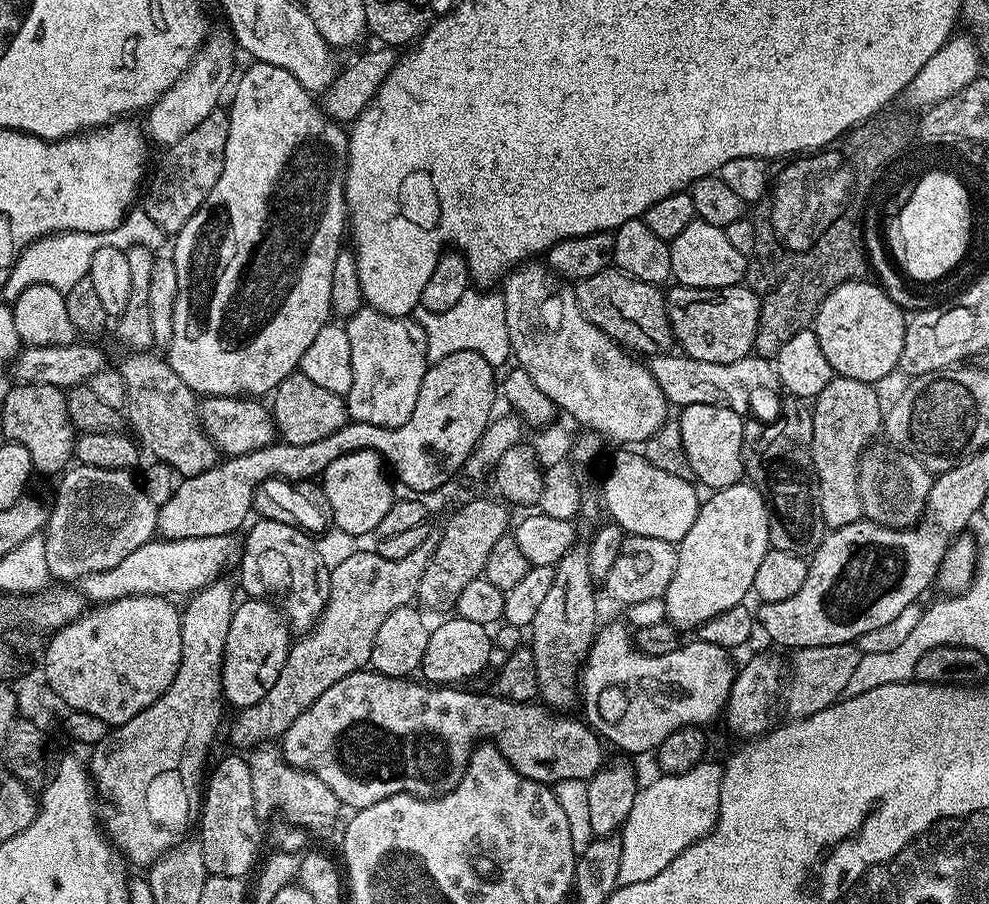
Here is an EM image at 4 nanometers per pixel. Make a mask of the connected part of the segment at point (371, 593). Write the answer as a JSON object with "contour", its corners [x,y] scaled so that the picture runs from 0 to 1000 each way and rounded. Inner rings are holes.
{"contour":[[[434,595],[427,600],[427,604],[423,604],[423,608],[415,608],[415,613],[411,613],[411,617],[405,619],[386,617],[380,610],[360,612],[351,617],[350,622],[334,629],[334,657],[323,686],[313,699],[306,700],[291,718],[289,737],[285,737],[285,746],[281,746],[281,754],[273,759],[269,772],[238,789],[239,798],[235,801],[236,821],[244,823],[248,830],[254,830],[278,820],[275,819],[278,814],[279,817],[286,815],[287,809],[294,803],[297,794],[301,794],[301,790],[305,790],[314,779],[322,777],[322,772],[326,772],[326,768],[330,768],[330,763],[334,763],[338,754],[346,754],[346,750],[371,740],[378,719],[378,705],[382,702],[382,692],[386,692],[390,679],[414,671],[422,663],[427,635],[431,635],[431,626],[435,626],[435,617],[440,606],[441,597]]]}

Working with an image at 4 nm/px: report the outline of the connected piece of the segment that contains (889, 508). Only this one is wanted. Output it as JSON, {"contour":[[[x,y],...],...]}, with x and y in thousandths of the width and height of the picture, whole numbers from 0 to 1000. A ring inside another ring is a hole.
{"contour":[[[875,503],[870,511],[868,540],[872,551],[873,574],[883,575],[898,584],[915,584],[929,576],[935,565],[942,541],[943,523],[929,513],[925,503],[881,504]]]}

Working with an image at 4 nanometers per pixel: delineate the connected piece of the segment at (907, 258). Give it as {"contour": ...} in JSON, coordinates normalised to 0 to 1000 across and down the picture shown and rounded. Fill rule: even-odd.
{"contour":[[[936,192],[936,198],[928,201],[926,207],[926,217],[920,218],[920,223],[916,228],[912,228],[912,237],[906,239],[906,262],[904,263],[904,277],[910,278],[910,288],[912,294],[918,296],[918,301],[922,301],[922,305],[945,305],[948,312],[956,309],[958,301],[963,301],[971,292],[971,287],[979,279],[979,264],[983,261],[983,226],[979,222],[979,208],[976,200],[973,199],[967,204],[967,199],[959,199],[957,192]]]}

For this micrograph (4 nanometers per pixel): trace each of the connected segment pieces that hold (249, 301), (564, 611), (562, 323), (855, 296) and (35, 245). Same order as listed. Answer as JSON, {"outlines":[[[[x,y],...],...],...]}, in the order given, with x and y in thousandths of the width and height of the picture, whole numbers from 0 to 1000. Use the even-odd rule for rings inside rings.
{"outlines":[[[[252,70],[247,85],[237,93],[235,119],[230,121],[232,131],[232,150],[229,153],[228,178],[224,179],[223,196],[216,202],[204,228],[192,241],[182,257],[177,258],[178,271],[172,279],[172,287],[180,299],[180,325],[176,330],[176,365],[168,382],[170,404],[192,427],[192,431],[208,438],[237,438],[240,436],[263,436],[280,429],[290,416],[303,406],[305,392],[317,378],[322,365],[333,357],[336,350],[334,334],[334,311],[338,309],[338,290],[346,278],[344,264],[350,261],[350,244],[353,242],[352,225],[348,222],[348,194],[352,187],[352,146],[333,131],[317,112],[316,103],[310,102],[293,82],[281,73]]],[[[578,605],[560,627],[560,644],[556,653],[552,653],[552,663],[544,669],[544,679],[540,679],[536,691],[536,716],[540,723],[540,741],[544,746],[545,773],[559,785],[574,785],[578,778],[583,778],[584,749],[605,698],[604,647],[595,625],[594,605]]],[[[531,290],[519,296],[508,311],[512,361],[516,365],[516,383],[521,402],[534,410],[540,427],[544,427],[544,431],[548,431],[548,436],[552,436],[563,452],[571,451],[576,459],[582,460],[583,467],[590,472],[587,475],[608,485],[616,482],[624,487],[627,493],[650,492],[677,460],[677,448],[669,436],[669,427],[665,427],[654,402],[646,403],[642,393],[632,388],[587,347],[577,322],[554,323],[554,305],[556,296],[553,291]]],[[[874,308],[860,310],[838,325],[825,344],[823,366],[827,383],[831,383],[831,392],[835,392],[835,400],[839,400],[844,415],[885,426],[886,420],[894,420],[902,410],[910,407],[912,378],[916,378],[918,354],[914,350],[915,342],[902,333],[889,313],[877,314],[876,311]]],[[[134,228],[129,231],[125,243],[115,254],[110,257],[57,257],[54,261],[44,261],[29,270],[16,287],[16,293],[8,304],[8,314],[17,320],[28,317],[29,314],[55,314],[62,321],[68,321],[79,312],[88,310],[91,290],[95,290],[95,281],[107,272],[130,275],[137,270],[161,277],[166,270],[168,258],[161,252],[160,247],[152,241],[145,228]]]]}

